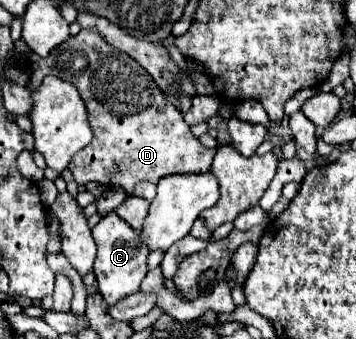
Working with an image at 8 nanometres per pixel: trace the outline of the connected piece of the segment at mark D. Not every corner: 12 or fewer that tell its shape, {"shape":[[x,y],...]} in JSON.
{"shape":[[95,29],[29,57],[73,81],[95,137],[79,185],[207,171],[209,151],[135,59]]}

